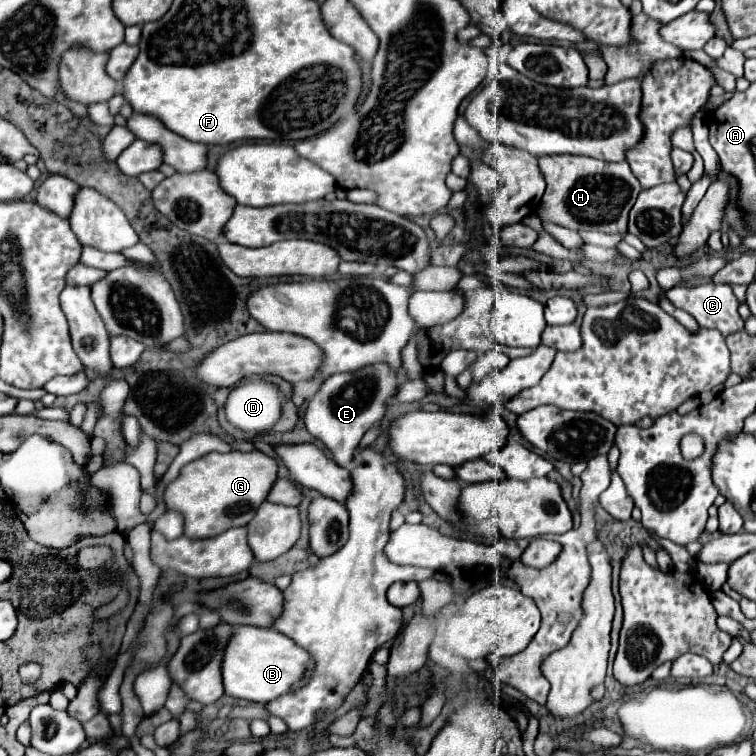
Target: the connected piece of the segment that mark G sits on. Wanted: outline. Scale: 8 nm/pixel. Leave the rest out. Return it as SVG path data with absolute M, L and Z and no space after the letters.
M234 451L234 453L208 453L192 463L188 463L186 467L182 467L180 475L170 481L164 489L164 503L166 509L170 511L178 511L184 517L184 535L190 539L206 539L210 535L220 535L222 531L230 529L230 527L242 527L246 525L256 509L260 507L260 503L266 499L268 491L272 489L274 481L276 481L276 461L260 451L252 451L252 453L242 453L242 451Z

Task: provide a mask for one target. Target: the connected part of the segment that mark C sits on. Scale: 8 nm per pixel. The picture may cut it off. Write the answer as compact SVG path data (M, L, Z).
M726 285L674 287L674 291L666 291L666 297L676 307L688 311L700 327L716 329L724 337L744 327L744 321L738 315L738 301Z

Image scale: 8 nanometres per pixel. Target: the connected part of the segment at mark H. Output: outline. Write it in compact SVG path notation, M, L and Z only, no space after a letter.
M546 155L538 159L546 181L546 193L538 211L542 221L552 221L568 229L586 229L602 233L626 233L628 213L636 195L642 191L628 163L608 163L578 155Z

